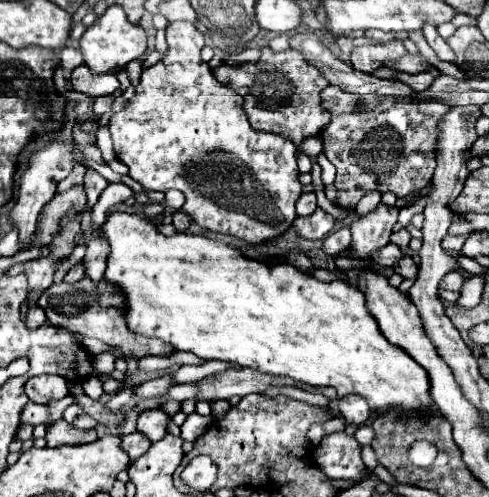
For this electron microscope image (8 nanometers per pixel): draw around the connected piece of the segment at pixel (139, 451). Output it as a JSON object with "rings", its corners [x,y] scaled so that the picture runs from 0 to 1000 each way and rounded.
{"rings":[[[276,867],[276,871],[268,871],[268,875],[247,875],[247,883],[252,883],[252,891],[247,891],[247,899],[264,911],[264,920],[276,928],[280,920],[288,920],[305,899],[309,899],[309,887],[292,875],[292,871],[284,871],[284,867]]]}

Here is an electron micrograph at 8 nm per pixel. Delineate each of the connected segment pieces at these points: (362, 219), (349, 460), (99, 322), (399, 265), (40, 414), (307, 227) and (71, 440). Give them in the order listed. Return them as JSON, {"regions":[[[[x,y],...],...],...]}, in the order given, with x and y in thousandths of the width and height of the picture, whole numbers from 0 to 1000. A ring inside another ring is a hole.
{"regions":[[[[775,408],[767,425],[726,437],[714,453],[722,469],[722,485],[714,497],[718,513],[730,521],[755,521],[759,505],[787,497],[804,469],[804,453],[812,449],[812,429],[812,416]]],[[[710,871],[665,875],[640,915],[656,948],[677,964],[742,964],[746,936],[738,928],[738,899]]],[[[182,557],[157,565],[157,569],[125,569],[125,573],[104,573],[100,586],[92,586],[80,598],[80,618],[88,618],[96,642],[117,654],[129,658],[153,674],[166,678],[194,678],[202,686],[211,686],[215,694],[223,694],[227,702],[243,702],[256,722],[288,722],[301,714],[317,714],[317,718],[350,718],[354,710],[362,710],[362,702],[350,690],[337,690],[329,682],[305,682],[305,678],[284,678],[272,666],[264,666],[260,646],[256,646],[256,622],[260,622],[260,606],[256,606],[256,590],[247,586],[243,573],[223,569],[215,561],[190,569]],[[178,602],[198,602],[198,610],[178,610]]],[[[824,513],[824,517],[808,529],[804,545],[836,561],[836,557],[849,557],[849,553],[853,553],[853,533],[849,533],[849,525],[845,525],[836,513]]],[[[55,807],[55,815],[47,819],[47,851],[59,851],[59,855],[84,855],[84,851],[96,851],[100,843],[100,831],[96,831],[96,819],[92,815],[80,815],[80,811],[67,811],[67,807]]],[[[648,421],[632,437],[607,437],[603,441],[603,461],[616,477],[661,481],[681,461],[681,449],[685,449],[685,441],[673,429],[665,429],[661,421]]],[[[121,843],[92,875],[96,899],[121,899],[121,895],[170,895],[170,891],[190,891],[198,887],[194,863],[170,867],[157,859],[145,859],[137,847]]]]}

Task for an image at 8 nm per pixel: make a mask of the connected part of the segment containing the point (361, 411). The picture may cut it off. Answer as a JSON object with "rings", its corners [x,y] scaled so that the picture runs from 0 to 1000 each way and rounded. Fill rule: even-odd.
{"rings":[[[710,795],[701,799],[693,811],[689,811],[689,823],[693,831],[706,839],[706,851],[718,851],[718,855],[742,855],[755,847],[759,839],[759,823],[755,815],[746,811],[746,803],[730,799],[730,795]]]}

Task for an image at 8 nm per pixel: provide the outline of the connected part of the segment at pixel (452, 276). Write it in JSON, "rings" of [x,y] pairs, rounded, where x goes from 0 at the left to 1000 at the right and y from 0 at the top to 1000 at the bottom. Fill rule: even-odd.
{"rings":[[[922,545],[922,549],[914,549],[914,553],[902,561],[902,569],[898,569],[898,581],[943,586],[943,577],[947,577],[947,565],[951,565],[951,557],[947,557],[943,549],[935,549],[935,545]]]}

